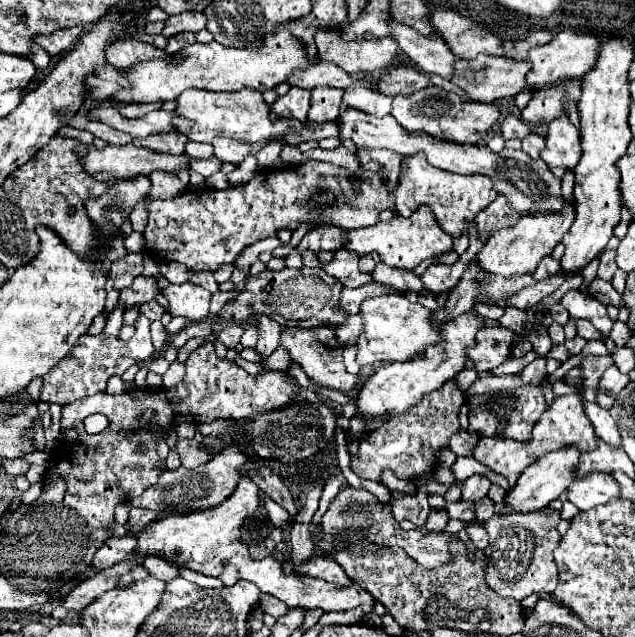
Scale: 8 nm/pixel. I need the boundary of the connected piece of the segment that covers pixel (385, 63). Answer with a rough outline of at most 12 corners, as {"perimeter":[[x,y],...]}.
{"perimeter":[[342,27],[316,33],[322,59],[348,73],[382,71],[398,61],[398,43],[342,39]]}

